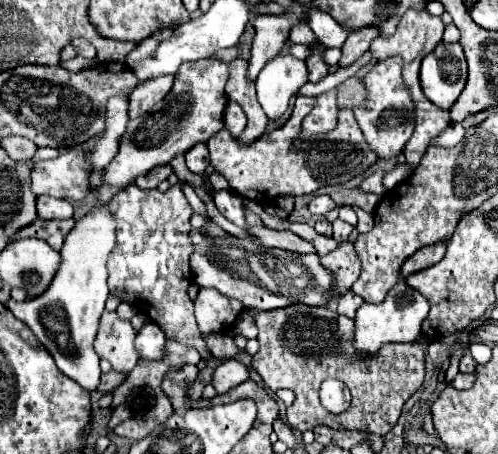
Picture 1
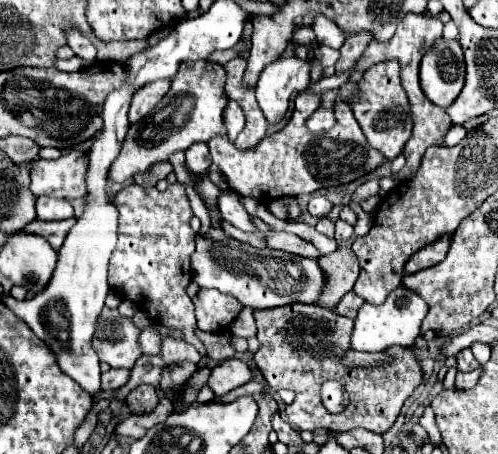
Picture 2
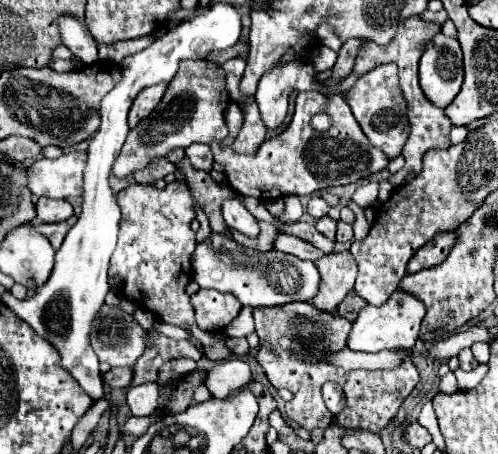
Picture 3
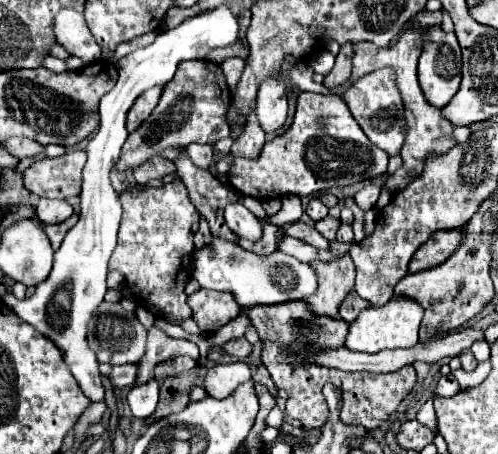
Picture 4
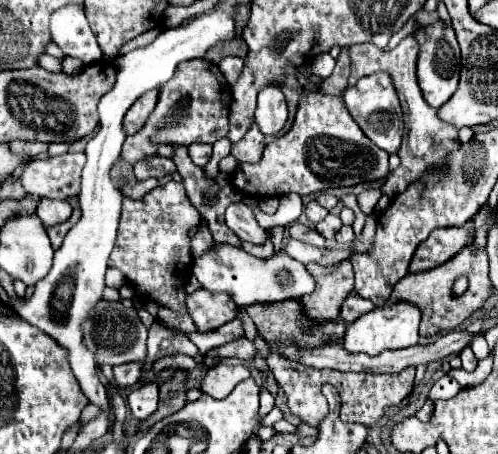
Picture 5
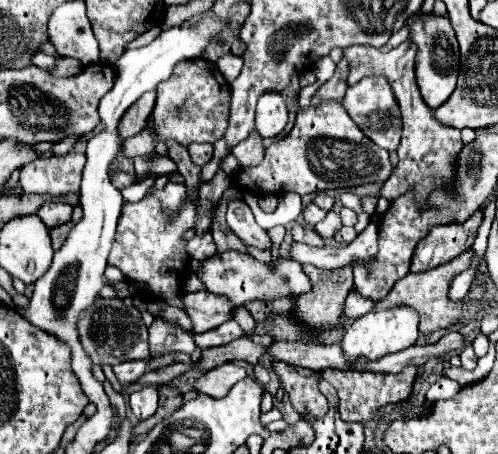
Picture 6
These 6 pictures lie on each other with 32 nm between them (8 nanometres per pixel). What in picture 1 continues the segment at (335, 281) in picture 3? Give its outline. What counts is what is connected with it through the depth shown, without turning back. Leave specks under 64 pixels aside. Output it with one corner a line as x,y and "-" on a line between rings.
346,240
342,244
338,244
336,250
332,250
330,254
326,254
324,258
320,258
320,262
330,268
332,272
336,272
338,284
336,284
336,296
342,296
344,292
348,292
352,288
352,284
358,280
360,276
360,256
354,250
354,242

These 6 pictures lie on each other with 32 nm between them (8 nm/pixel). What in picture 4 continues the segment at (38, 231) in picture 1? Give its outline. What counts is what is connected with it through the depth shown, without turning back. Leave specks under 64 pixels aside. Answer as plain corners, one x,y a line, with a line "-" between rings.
72,214
68,220
64,220
64,222
60,222
60,224
42,224
42,226
40,226
40,228
44,230
44,234
48,236
48,240
52,242
54,250
60,248
60,244
62,244
62,240
64,240
66,232
76,224
76,220
78,220
78,214

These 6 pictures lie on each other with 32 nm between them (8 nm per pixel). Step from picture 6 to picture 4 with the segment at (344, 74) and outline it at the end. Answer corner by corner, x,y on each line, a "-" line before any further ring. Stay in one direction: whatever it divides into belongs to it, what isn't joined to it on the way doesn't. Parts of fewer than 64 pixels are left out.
354,42
344,44
340,48
338,56
336,56
336,64
334,64
332,72
324,80
324,86
334,88
334,86
340,86
344,80
350,78
350,72
352,72
352,56
354,56

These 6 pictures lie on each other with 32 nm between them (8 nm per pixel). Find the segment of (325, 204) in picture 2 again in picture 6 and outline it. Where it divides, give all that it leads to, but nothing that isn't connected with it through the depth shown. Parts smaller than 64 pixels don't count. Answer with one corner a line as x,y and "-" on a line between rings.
314,202
304,208
304,218
306,218
306,222
312,224
312,226
318,224
320,220
324,220
324,216
326,216
326,210
322,210
320,206
316,206

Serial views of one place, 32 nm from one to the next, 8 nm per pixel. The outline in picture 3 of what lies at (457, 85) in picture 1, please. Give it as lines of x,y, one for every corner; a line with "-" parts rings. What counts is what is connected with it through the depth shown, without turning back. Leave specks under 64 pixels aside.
436,36
420,60
420,88
432,104
446,108
460,92
462,82
464,64
458,40

